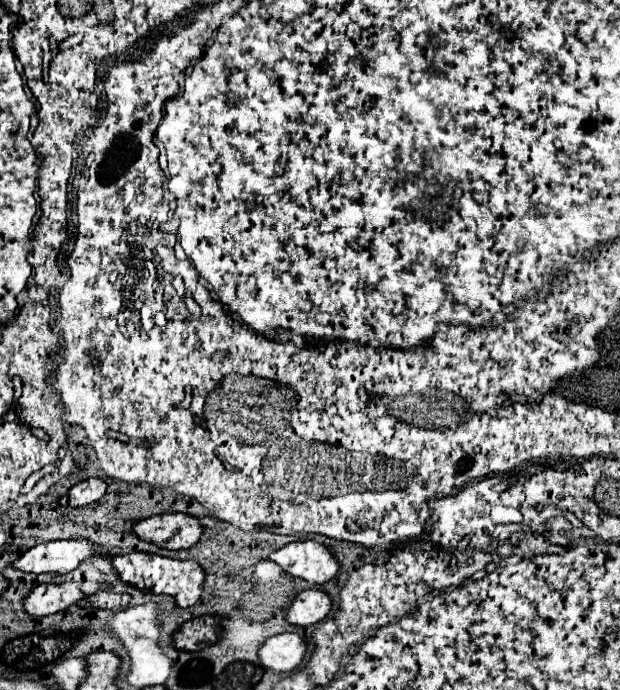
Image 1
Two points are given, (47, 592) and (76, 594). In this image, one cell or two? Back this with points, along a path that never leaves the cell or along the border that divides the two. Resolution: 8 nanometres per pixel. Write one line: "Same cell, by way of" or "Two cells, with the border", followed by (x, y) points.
Same cell, by way of (62, 590)

